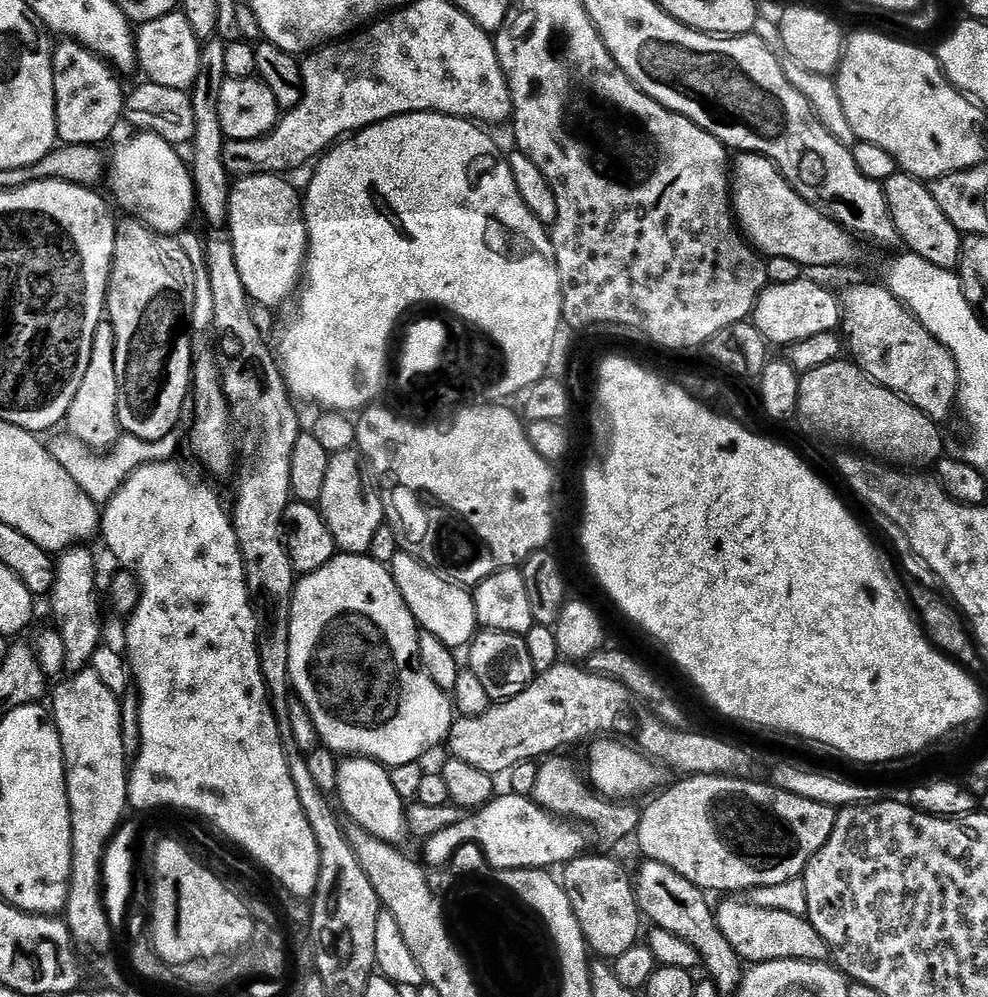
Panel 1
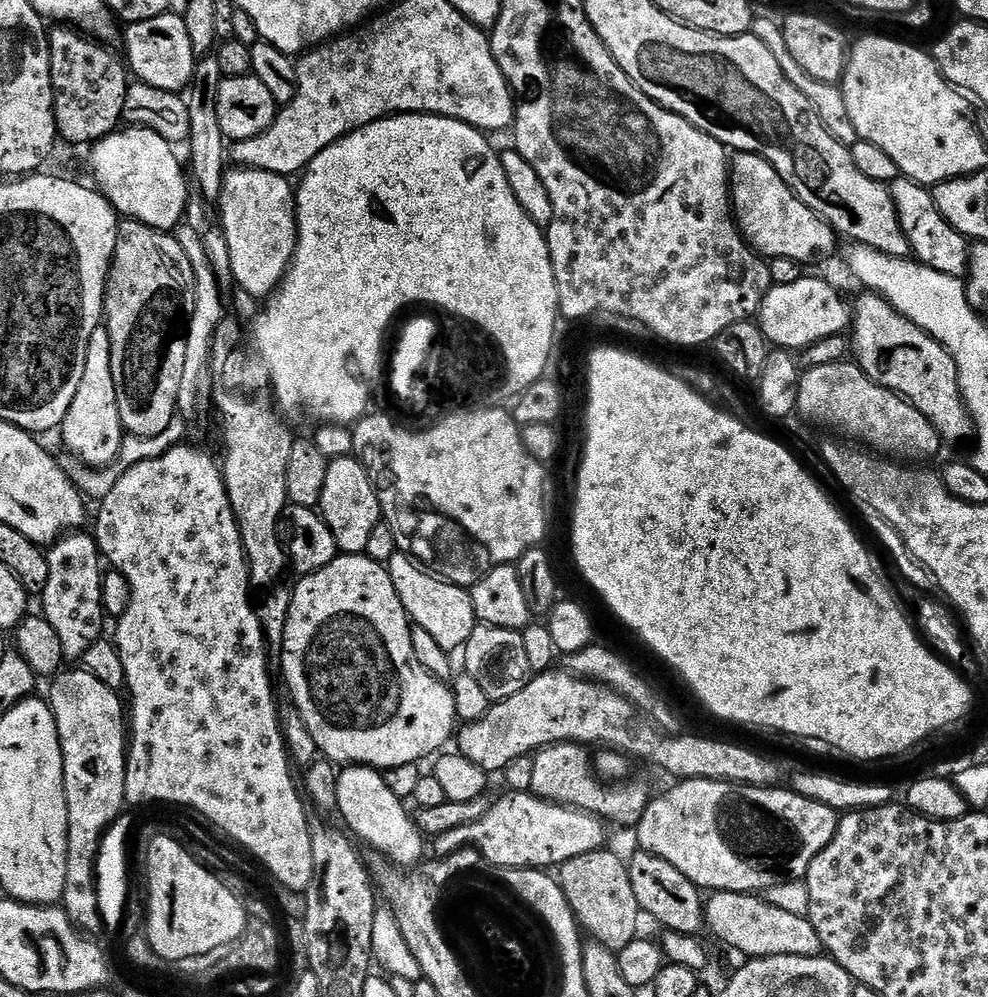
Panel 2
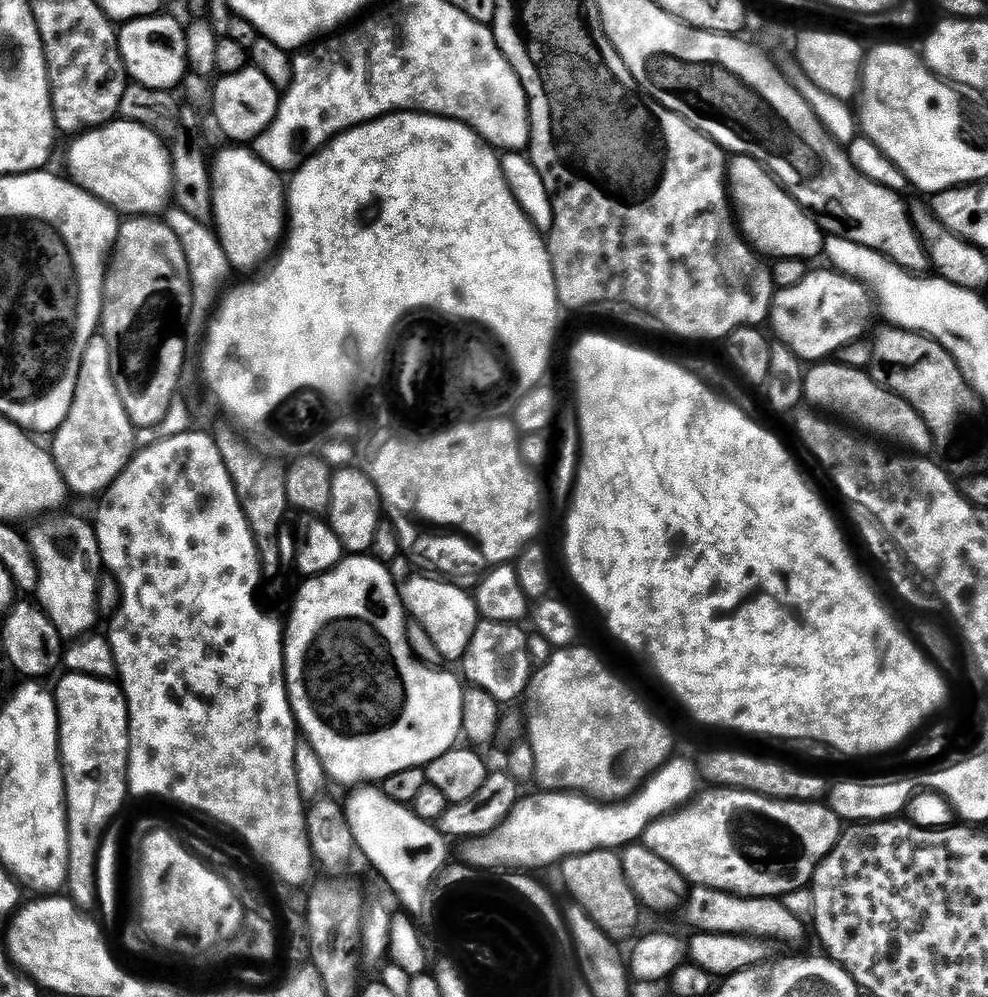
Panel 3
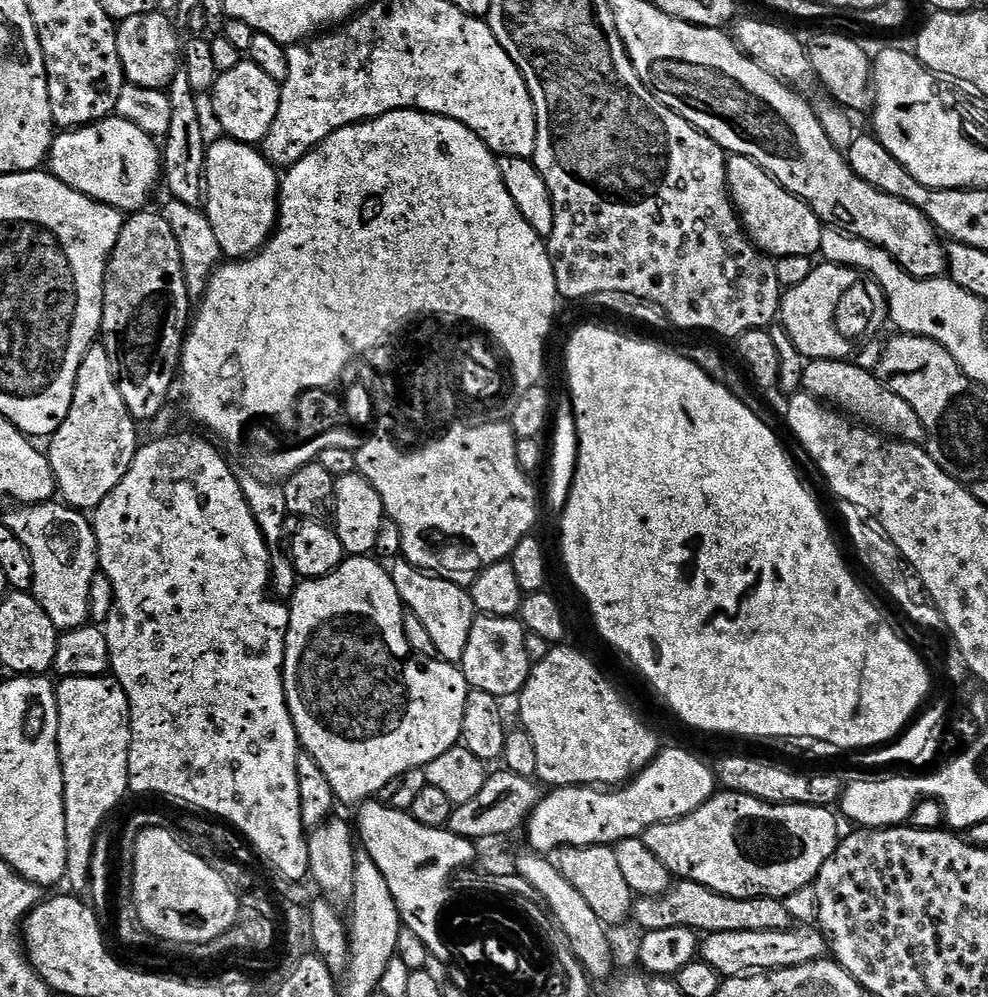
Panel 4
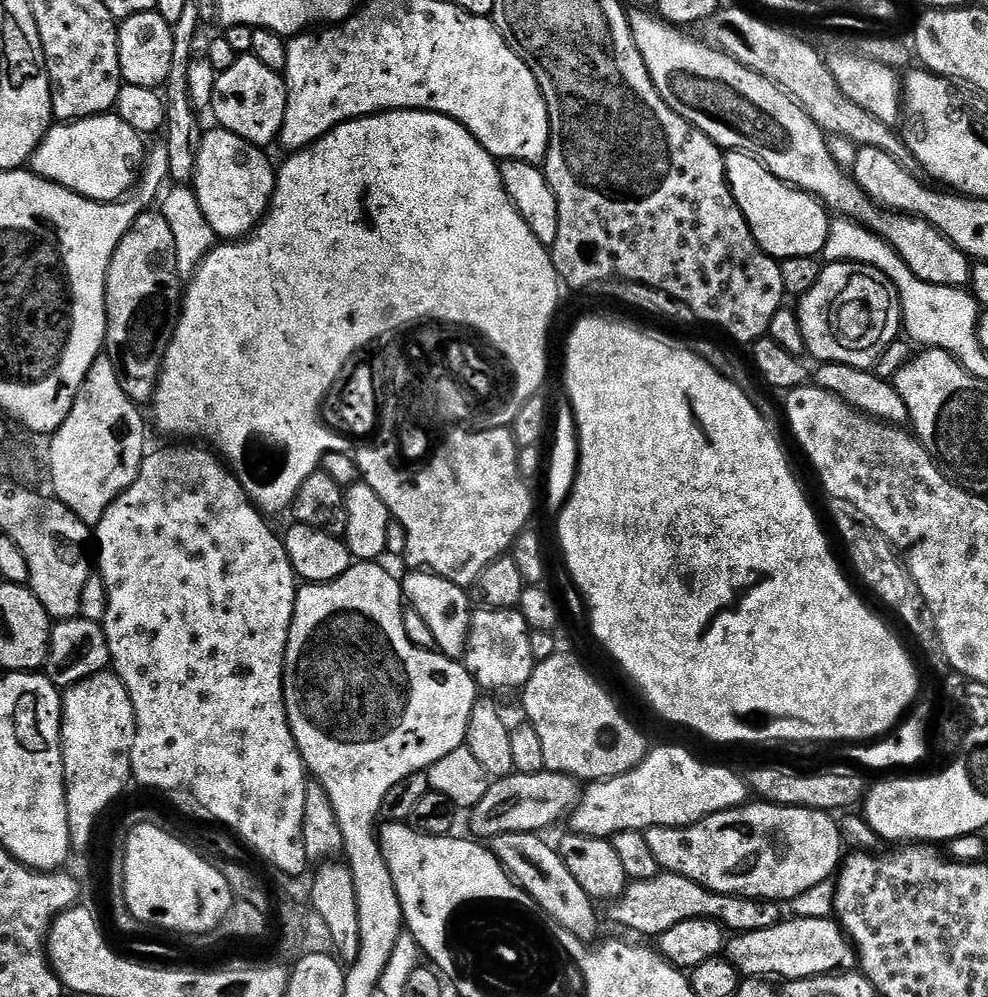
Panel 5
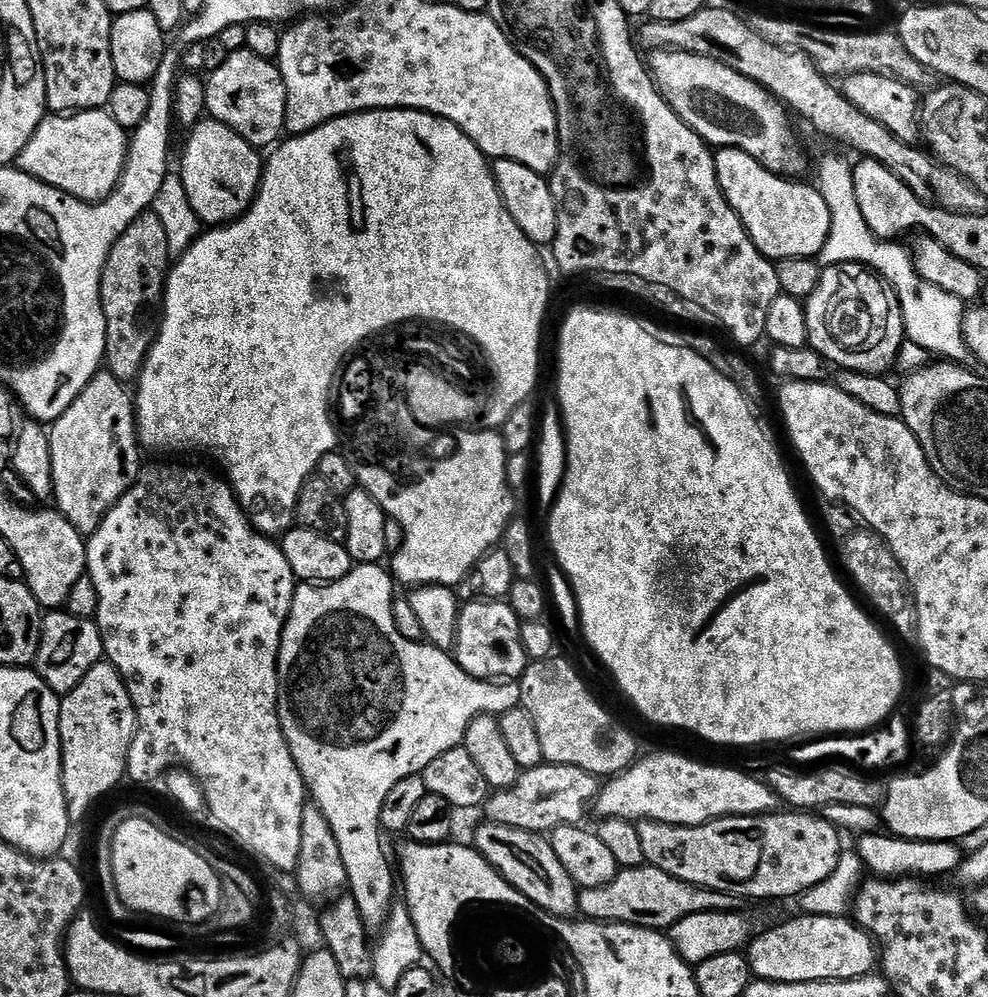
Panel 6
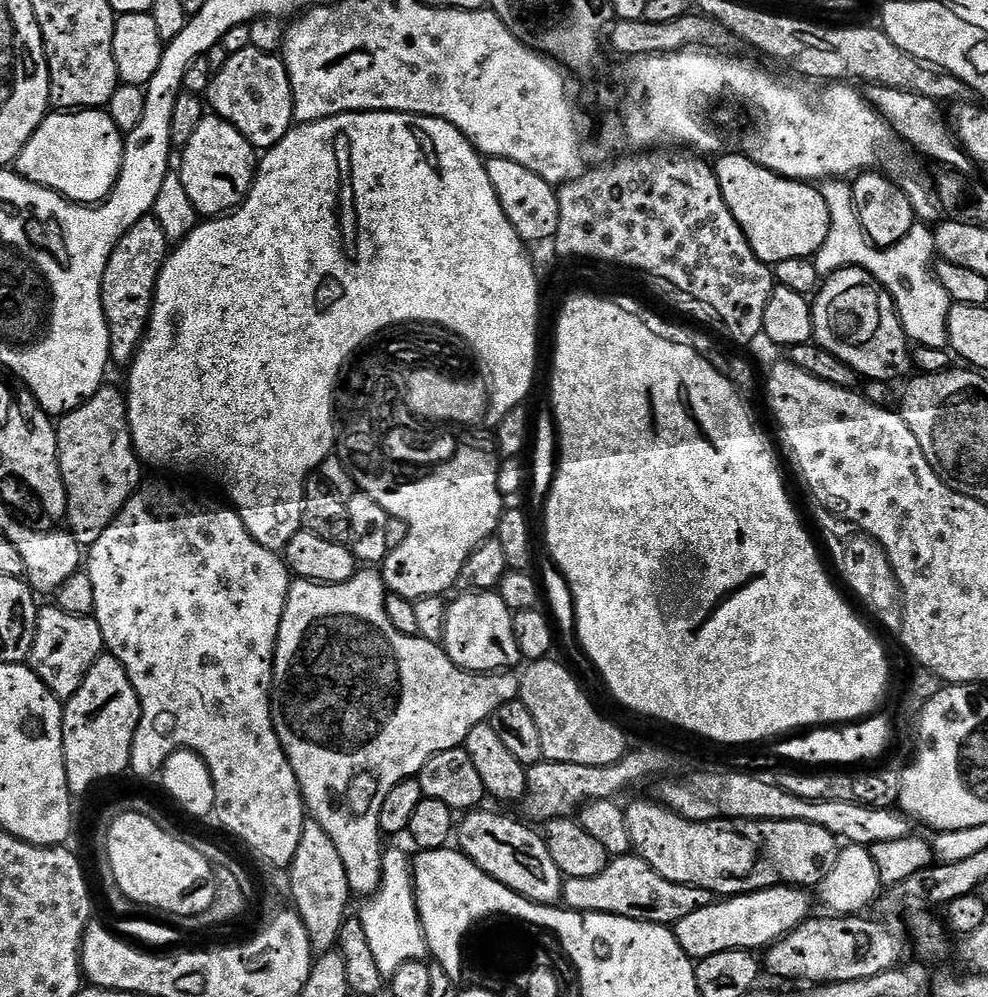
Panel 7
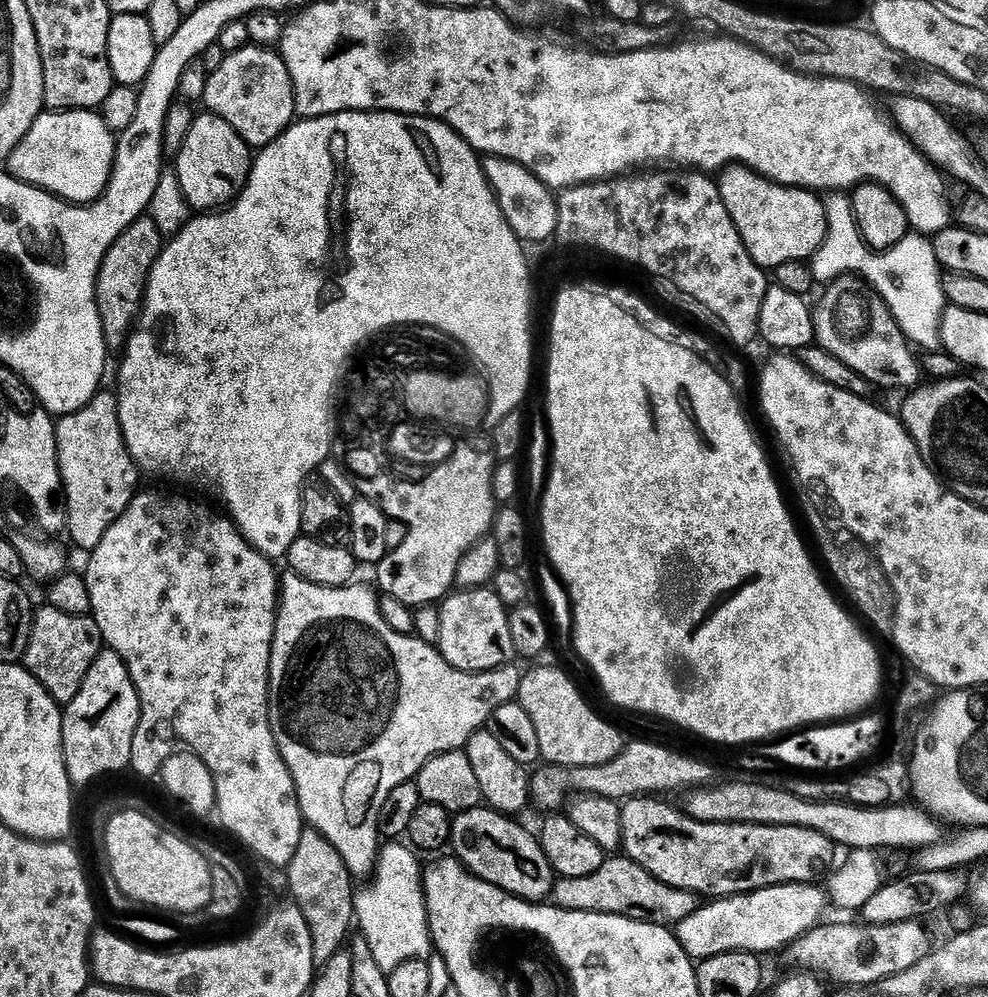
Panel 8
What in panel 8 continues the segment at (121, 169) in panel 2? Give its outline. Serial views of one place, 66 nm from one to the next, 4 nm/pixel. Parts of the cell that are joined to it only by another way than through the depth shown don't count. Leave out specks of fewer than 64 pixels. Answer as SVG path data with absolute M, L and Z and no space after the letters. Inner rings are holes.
M73 110L57 112L41 111L34 126L22 138L22 142L11 152L6 161L6 168L11 175L23 182L42 188L53 196L74 204L86 204L99 200L108 187L108 179L112 177L112 164L118 151L117 137L108 129L103 115L96 110Z

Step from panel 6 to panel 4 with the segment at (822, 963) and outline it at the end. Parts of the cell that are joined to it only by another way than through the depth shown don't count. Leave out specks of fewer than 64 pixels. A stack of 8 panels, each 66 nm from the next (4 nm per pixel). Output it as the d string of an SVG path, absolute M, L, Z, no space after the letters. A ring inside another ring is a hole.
M793 926L786 930L730 930L703 937L698 948L699 959L706 961L721 978L743 976L754 972L771 972L773 968L793 968L812 964L829 955L828 937L816 926Z

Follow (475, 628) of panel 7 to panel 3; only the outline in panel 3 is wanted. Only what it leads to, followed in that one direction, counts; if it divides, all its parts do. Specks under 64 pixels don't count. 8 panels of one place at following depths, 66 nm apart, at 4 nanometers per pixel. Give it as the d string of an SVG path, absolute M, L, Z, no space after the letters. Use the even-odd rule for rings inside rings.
M481 619L462 657L463 679L471 687L486 690L486 694L501 702L516 700L523 692L525 695L530 688L534 665L528 653L529 633L522 629L520 624Z

